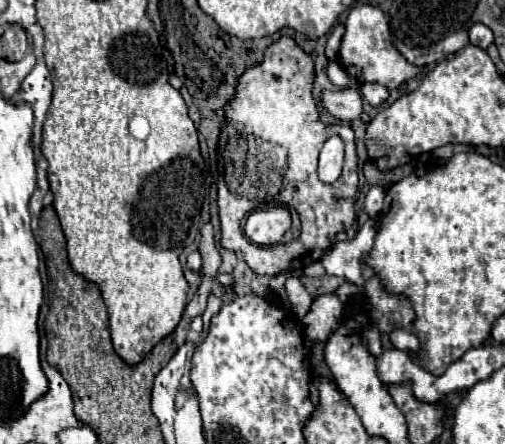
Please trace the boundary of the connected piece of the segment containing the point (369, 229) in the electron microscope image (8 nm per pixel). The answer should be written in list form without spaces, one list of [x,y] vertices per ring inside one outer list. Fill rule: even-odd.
[[[367,220],[353,240],[337,242],[335,246],[331,246],[331,250],[327,250],[327,254],[321,260],[327,274],[335,274],[345,278],[347,282],[363,286],[365,278],[361,276],[361,260],[371,250],[373,236],[375,236],[375,222]]]

